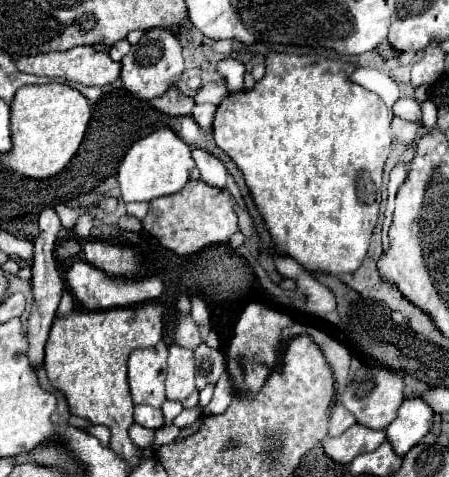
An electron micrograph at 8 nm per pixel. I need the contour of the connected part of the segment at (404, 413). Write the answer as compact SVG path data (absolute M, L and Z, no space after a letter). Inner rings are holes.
M423 398L403 400L397 418L387 428L387 440L399 456L405 456L433 426L433 408Z

